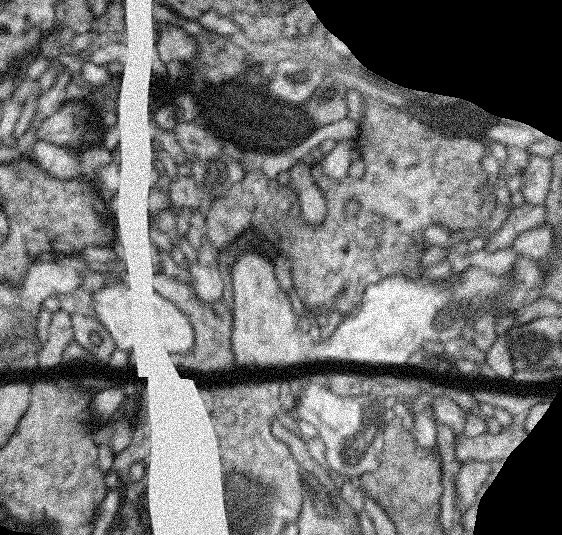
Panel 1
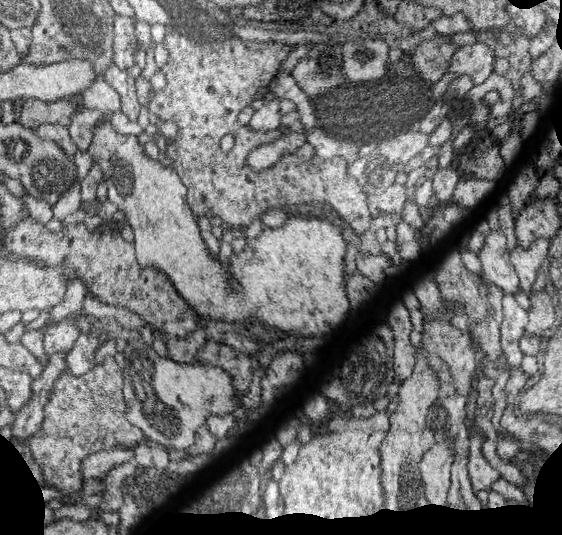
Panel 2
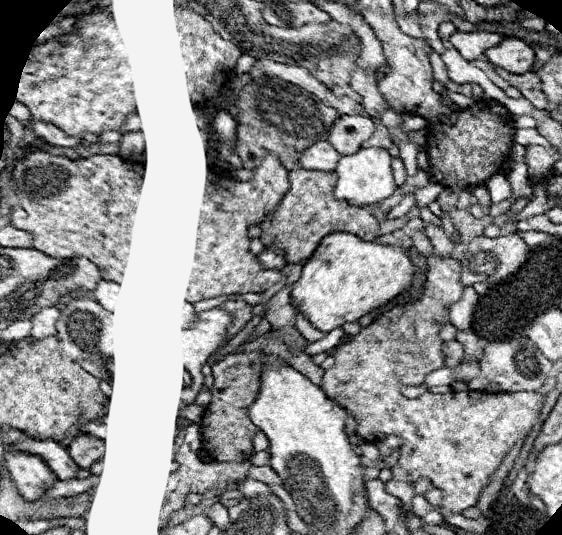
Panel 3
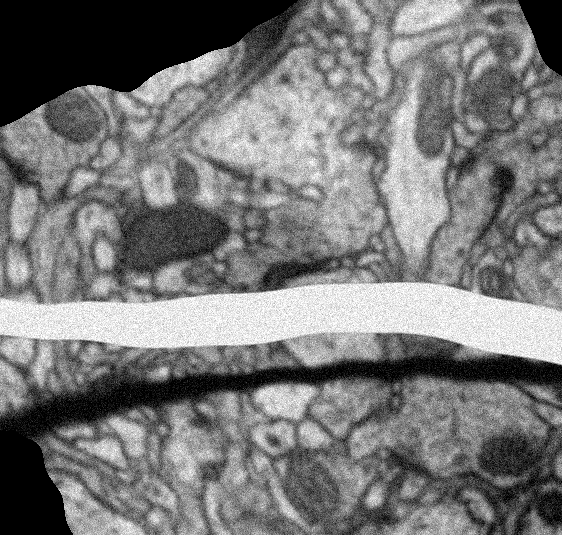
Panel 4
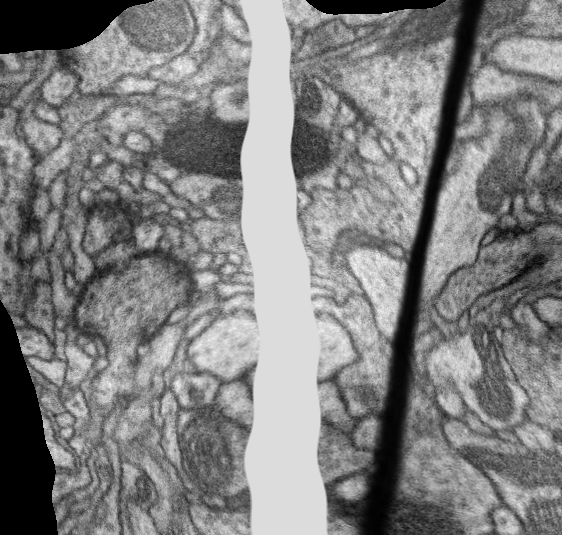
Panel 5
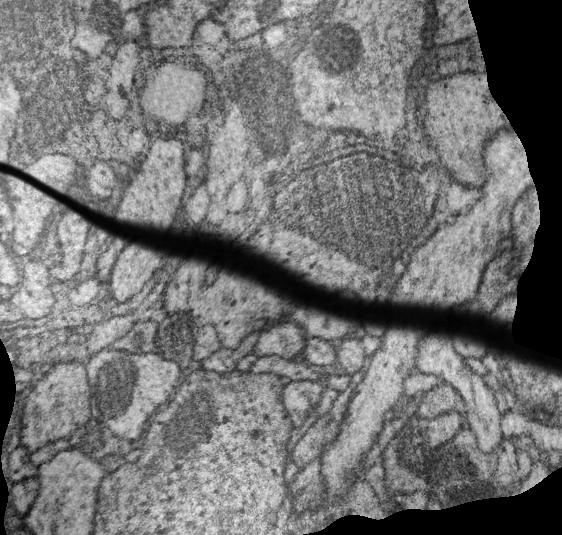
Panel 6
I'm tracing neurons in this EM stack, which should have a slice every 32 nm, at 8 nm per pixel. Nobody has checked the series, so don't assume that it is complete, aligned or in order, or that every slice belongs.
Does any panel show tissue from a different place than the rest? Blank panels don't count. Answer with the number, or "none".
6

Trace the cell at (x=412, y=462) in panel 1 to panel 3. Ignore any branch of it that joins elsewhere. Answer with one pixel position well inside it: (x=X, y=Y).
(x=28, y=384)

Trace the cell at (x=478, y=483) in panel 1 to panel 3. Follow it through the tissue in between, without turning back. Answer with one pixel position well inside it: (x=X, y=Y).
(x=33, y=479)

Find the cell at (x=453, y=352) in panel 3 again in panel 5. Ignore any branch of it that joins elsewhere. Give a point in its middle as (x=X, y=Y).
(x=354, y=169)

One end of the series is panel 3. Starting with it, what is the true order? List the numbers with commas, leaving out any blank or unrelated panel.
3, 4, 5, 2, 1

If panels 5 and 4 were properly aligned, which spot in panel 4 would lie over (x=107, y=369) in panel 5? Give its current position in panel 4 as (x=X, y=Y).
(x=171, y=435)

